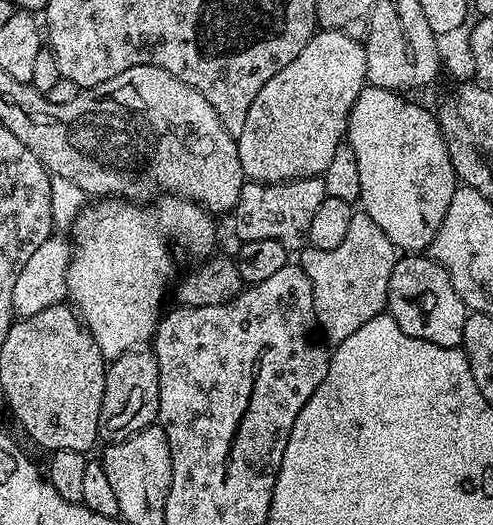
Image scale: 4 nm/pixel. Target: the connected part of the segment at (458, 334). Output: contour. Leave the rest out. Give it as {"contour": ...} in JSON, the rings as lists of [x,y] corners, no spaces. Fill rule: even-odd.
{"contour":[[[403,256],[393,268],[387,293],[387,310],[410,338],[420,338],[438,346],[462,347],[467,305],[456,292],[446,268],[429,256]]]}

